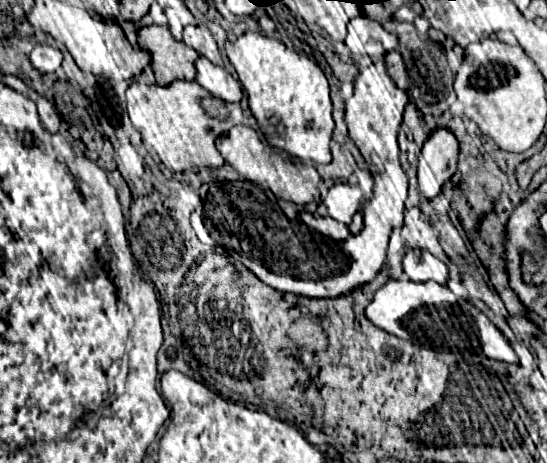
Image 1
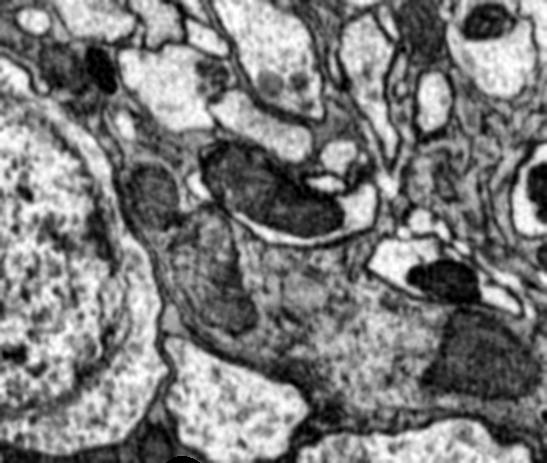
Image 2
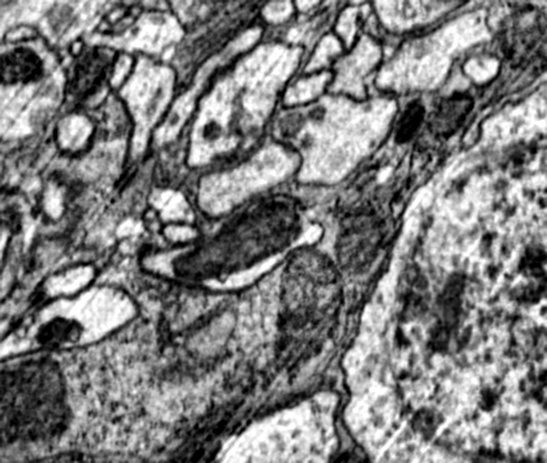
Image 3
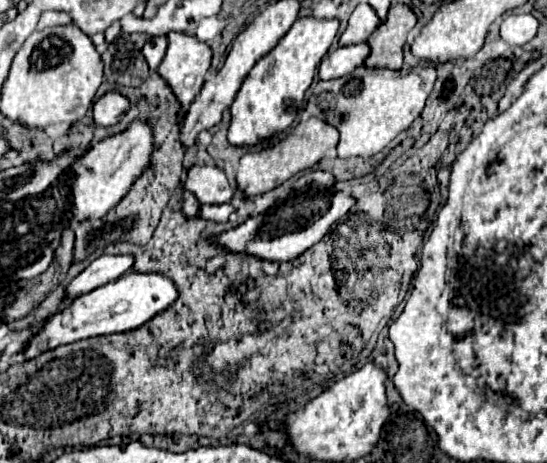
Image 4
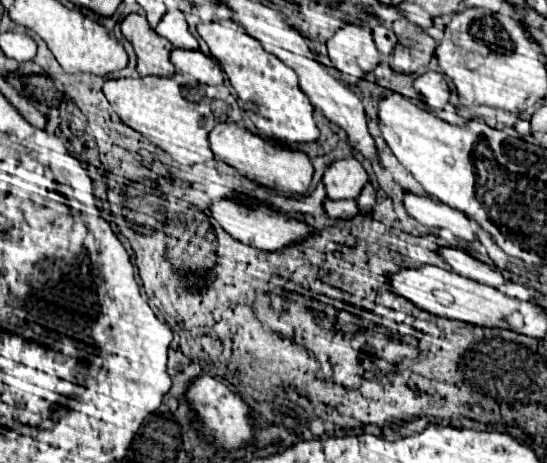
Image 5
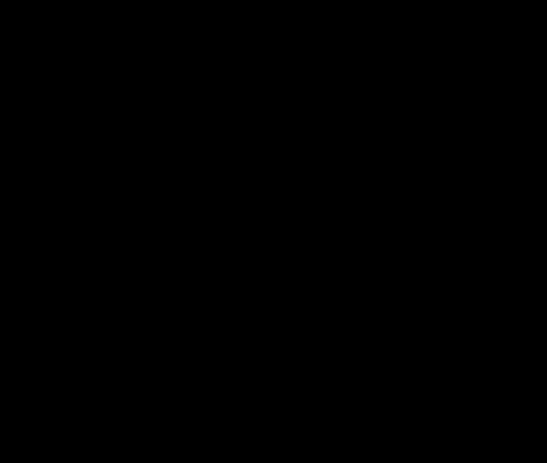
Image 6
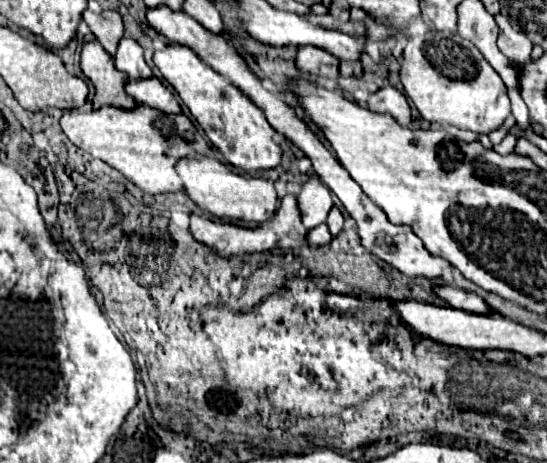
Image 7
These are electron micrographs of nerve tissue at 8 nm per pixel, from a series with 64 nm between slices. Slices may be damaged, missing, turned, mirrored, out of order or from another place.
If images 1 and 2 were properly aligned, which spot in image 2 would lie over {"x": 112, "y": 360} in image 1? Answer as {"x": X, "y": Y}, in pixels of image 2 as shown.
{"x": 110, "y": 322}

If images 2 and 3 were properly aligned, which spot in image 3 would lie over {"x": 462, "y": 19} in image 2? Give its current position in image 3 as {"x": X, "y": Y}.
{"x": 51, "y": 68}

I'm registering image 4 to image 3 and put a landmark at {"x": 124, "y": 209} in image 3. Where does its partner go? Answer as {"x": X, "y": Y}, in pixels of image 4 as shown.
{"x": 168, "y": 191}

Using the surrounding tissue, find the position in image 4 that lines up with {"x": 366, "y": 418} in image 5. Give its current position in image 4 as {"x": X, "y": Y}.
{"x": 199, "y": 426}

